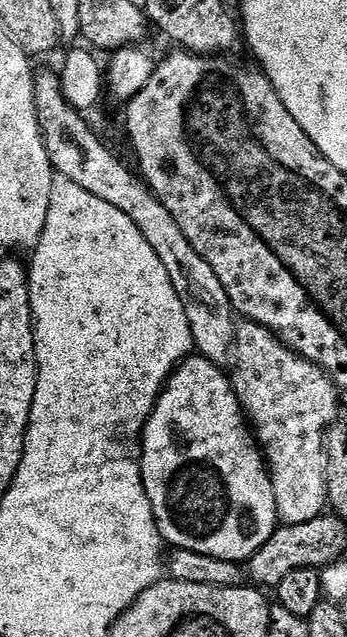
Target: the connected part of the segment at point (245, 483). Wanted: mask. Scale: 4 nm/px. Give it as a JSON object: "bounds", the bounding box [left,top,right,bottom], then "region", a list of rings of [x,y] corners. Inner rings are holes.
{"bounds":[140,355,280,563],"region":[[[191,355],[185,361],[179,363],[170,378],[166,380],[166,386],[162,388],[162,393],[158,396],[157,403],[146,426],[142,429],[140,438],[140,464],[142,466],[142,482],[144,491],[152,503],[154,521],[158,529],[162,532],[163,542],[167,546],[175,549],[187,549],[188,551],[200,551],[200,555],[212,555],[216,559],[228,559],[239,563],[249,562],[250,557],[268,543],[268,539],[274,534],[280,522],[276,511],[276,495],[272,491],[272,479],[266,459],[262,455],[261,448],[248,424],[248,418],[242,411],[242,405],[238,402],[238,397],[234,393],[234,382],[229,376],[224,374],[223,366],[213,365],[207,357]]]}

